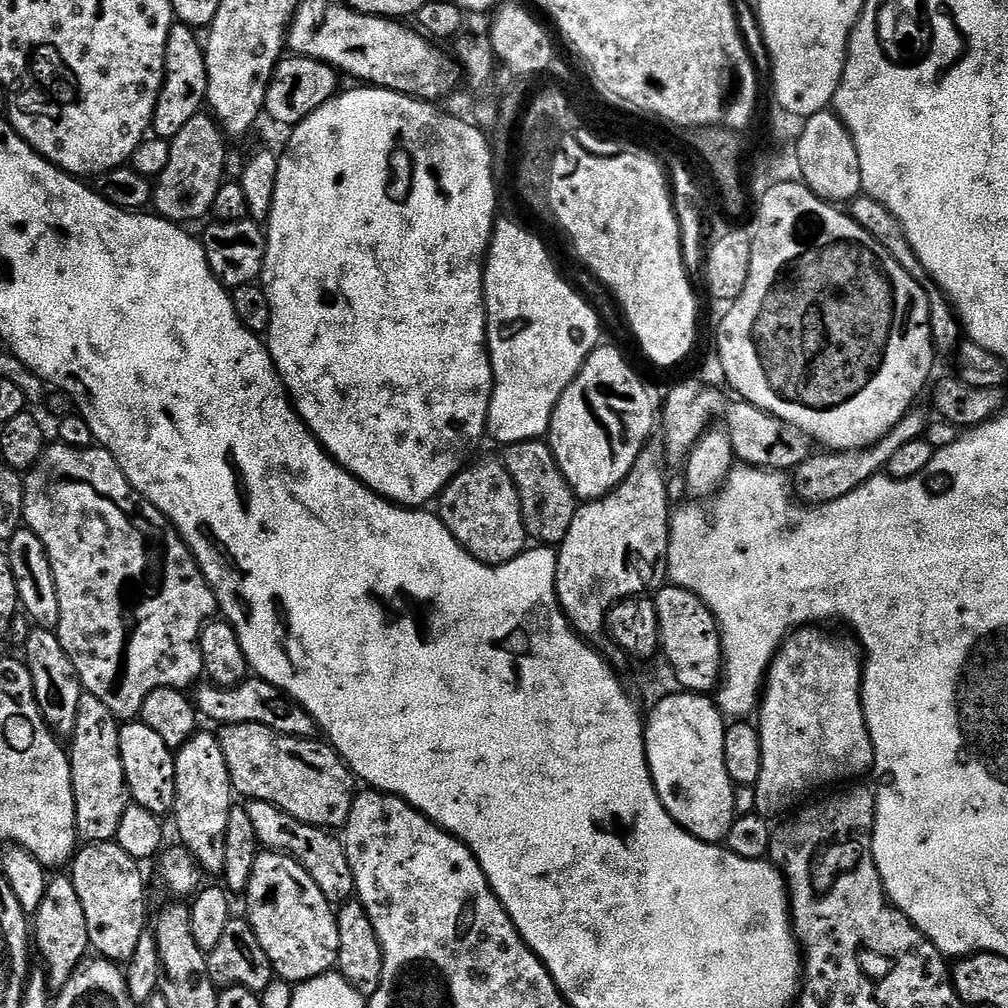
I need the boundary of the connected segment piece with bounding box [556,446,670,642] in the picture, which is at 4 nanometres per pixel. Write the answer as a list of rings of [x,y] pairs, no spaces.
[[[645,446],[642,449],[632,473],[614,491],[607,492],[599,500],[589,500],[577,507],[574,522],[570,522],[566,538],[558,545],[556,597],[572,629],[589,642],[595,641],[595,636],[605,635],[608,611],[619,600],[639,597],[648,580],[655,578],[656,564],[663,565],[668,555],[668,484],[664,481],[664,468],[660,465],[661,449],[652,447]]]

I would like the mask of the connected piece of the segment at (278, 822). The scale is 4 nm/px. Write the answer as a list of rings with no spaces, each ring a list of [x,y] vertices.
[[[248,800],[246,807],[250,823],[254,826],[254,834],[261,845],[274,852],[283,852],[285,856],[291,856],[300,863],[306,874],[310,874],[310,878],[318,882],[318,890],[322,890],[322,894],[332,901],[333,905],[345,903],[355,893],[356,883],[350,870],[348,855],[343,843],[337,837],[335,840],[331,831],[302,822],[288,812],[275,808],[270,802]]]

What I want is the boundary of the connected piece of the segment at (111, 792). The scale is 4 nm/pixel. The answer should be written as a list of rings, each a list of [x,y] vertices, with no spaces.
[[[84,694],[78,702],[76,729],[70,738],[69,760],[75,796],[77,839],[83,843],[113,841],[120,820],[130,805],[125,772],[120,754],[120,730],[117,716],[98,698]]]

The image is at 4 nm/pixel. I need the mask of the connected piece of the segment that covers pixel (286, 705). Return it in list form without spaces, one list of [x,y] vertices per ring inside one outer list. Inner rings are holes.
[[[259,678],[245,679],[243,684],[234,688],[197,687],[194,695],[194,705],[197,713],[208,720],[217,720],[217,725],[225,724],[261,724],[278,734],[312,738],[317,735],[316,719],[306,711],[292,697],[285,694],[280,688],[267,684]]]

